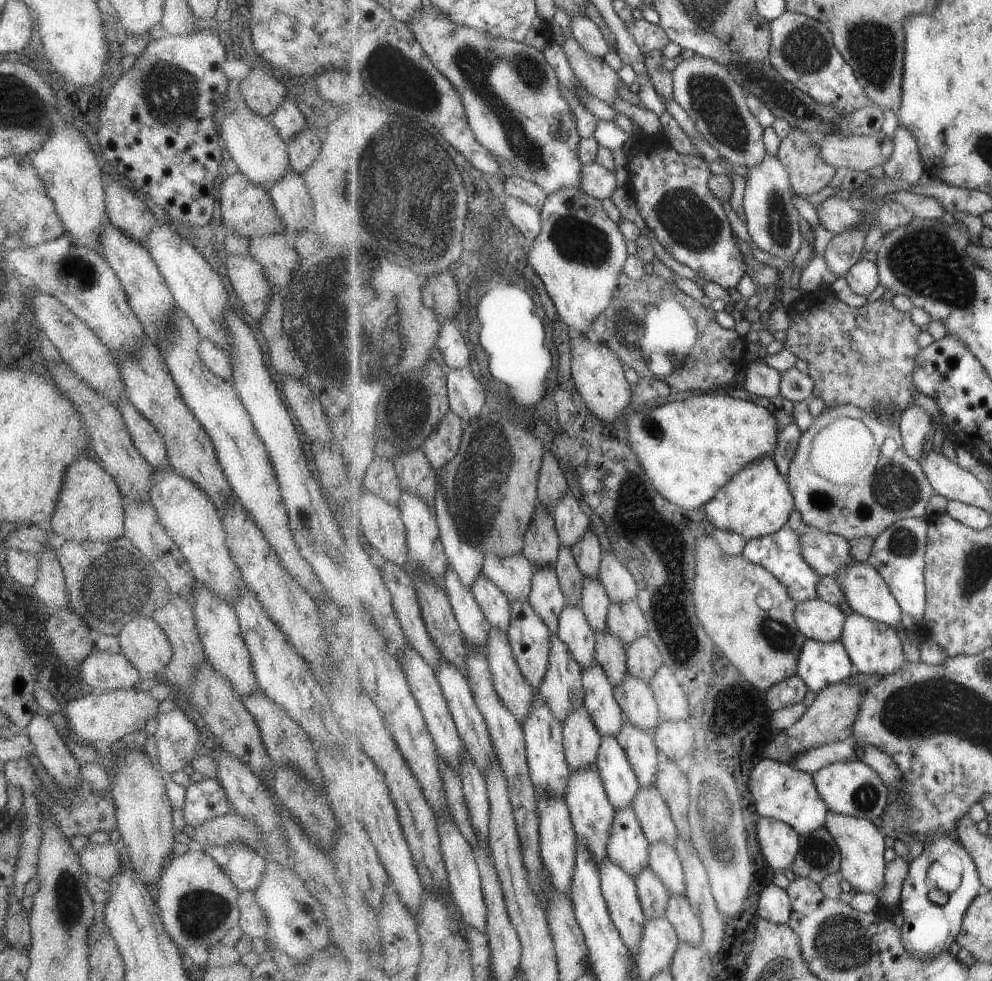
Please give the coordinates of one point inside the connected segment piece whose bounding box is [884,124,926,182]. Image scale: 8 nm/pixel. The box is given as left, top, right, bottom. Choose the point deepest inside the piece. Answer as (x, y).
(906, 163)

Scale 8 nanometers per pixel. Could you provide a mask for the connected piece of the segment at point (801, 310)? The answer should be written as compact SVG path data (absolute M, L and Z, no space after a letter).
M804 297L789 307L789 318L791 322L784 343L796 358L808 363L808 373L816 384L812 398L820 398L826 407L854 404L874 414L881 410L897 412L897 408L903 412L915 404L918 390L913 382L913 372L917 366L917 354L922 350L917 342L921 326L913 322L909 313L897 310L891 300L877 299L855 308L839 299L814 303Z

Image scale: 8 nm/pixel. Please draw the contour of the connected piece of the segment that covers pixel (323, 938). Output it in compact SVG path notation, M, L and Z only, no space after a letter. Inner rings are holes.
M266 861L260 889L253 891L253 894L267 919L268 928L264 940L269 949L283 953L289 959L305 960L332 944L323 908L307 892L295 871L285 870L275 862Z

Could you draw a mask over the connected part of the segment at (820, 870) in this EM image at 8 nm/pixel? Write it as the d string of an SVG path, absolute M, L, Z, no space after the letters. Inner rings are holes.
M826 826L801 835L800 839L800 853L790 867L796 877L805 877L813 882L822 883L825 877L841 870L841 849Z

